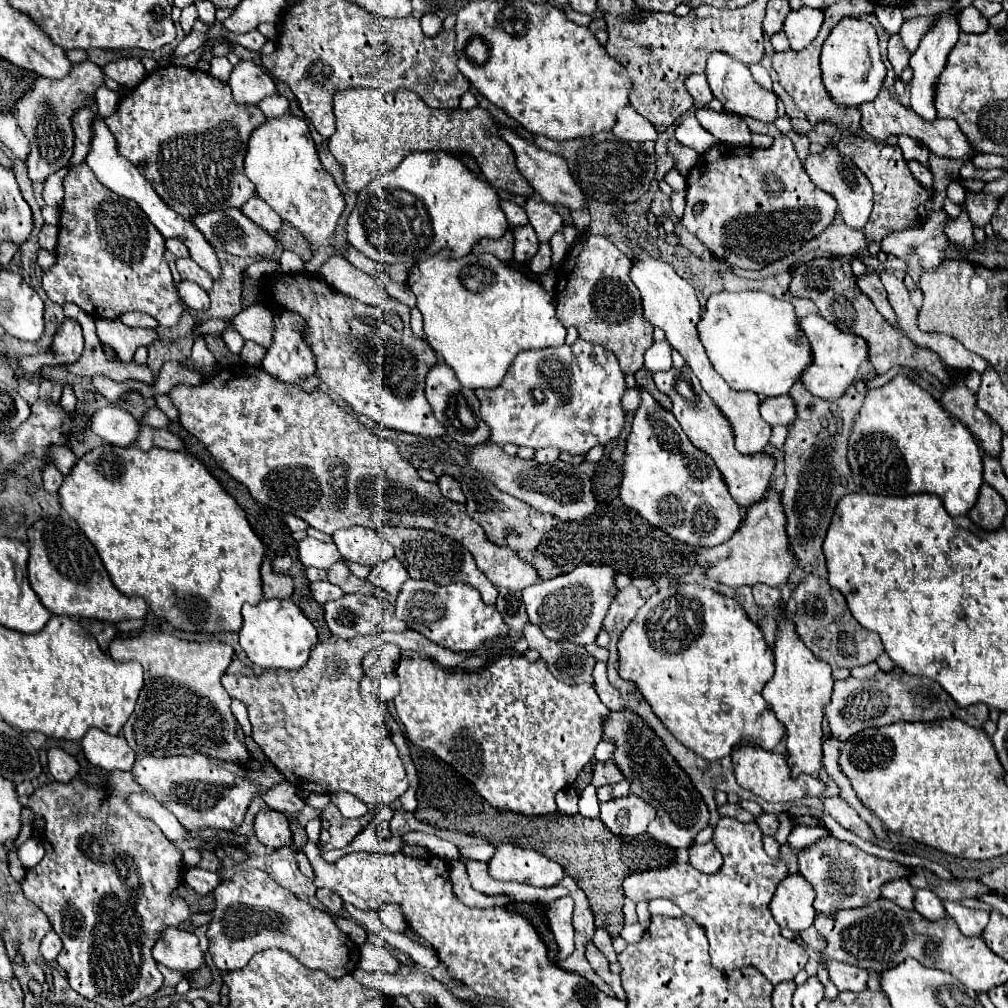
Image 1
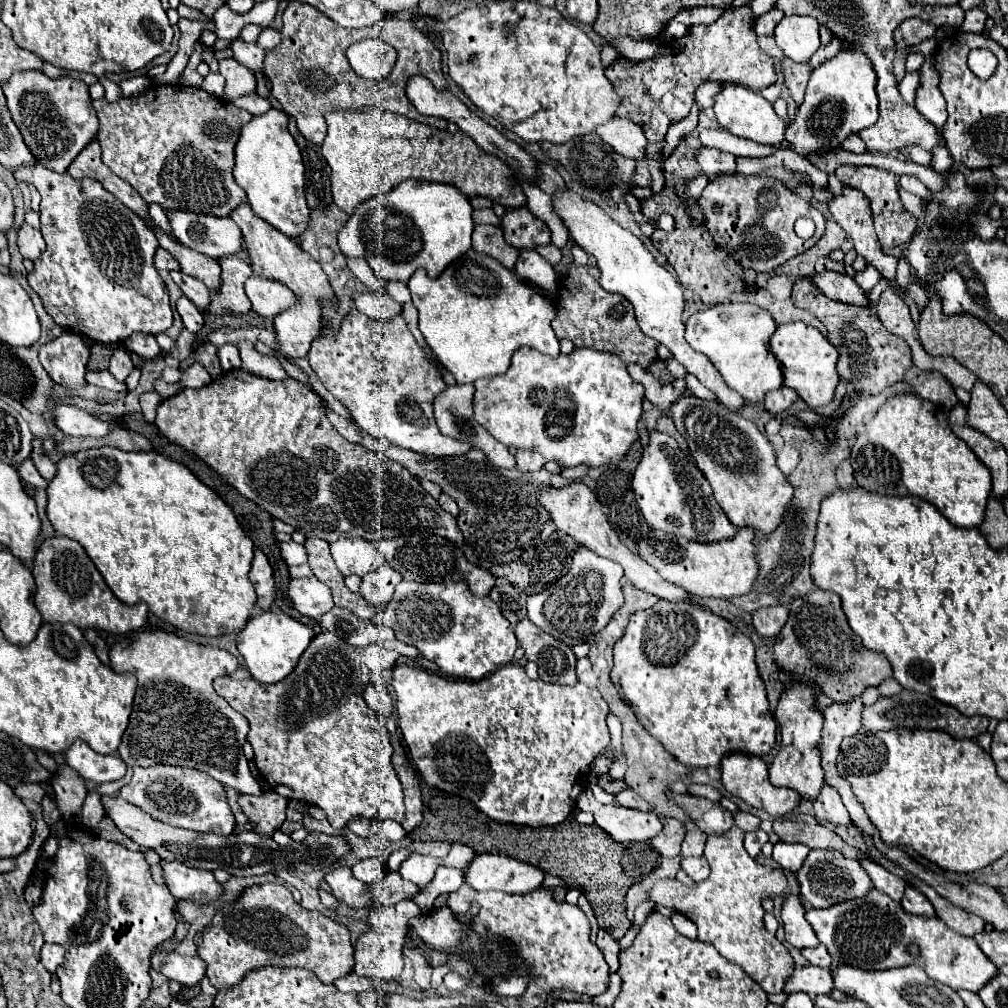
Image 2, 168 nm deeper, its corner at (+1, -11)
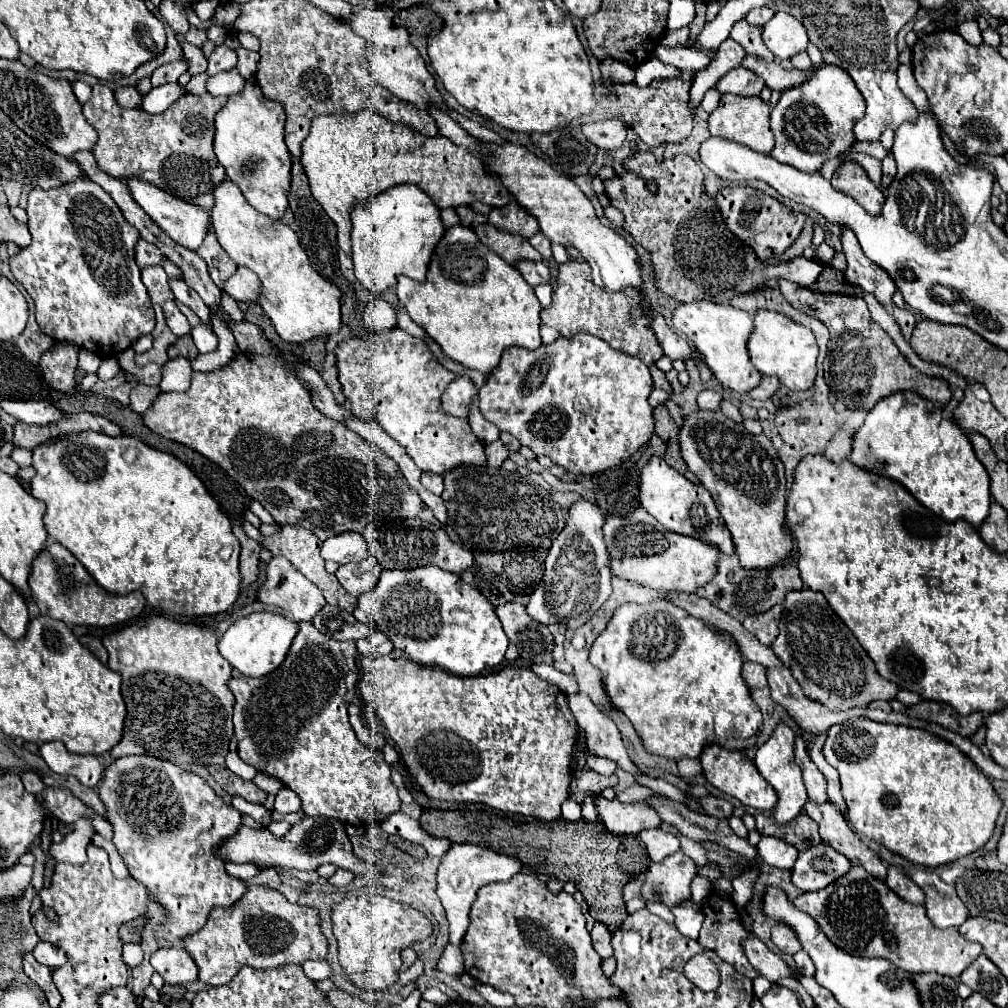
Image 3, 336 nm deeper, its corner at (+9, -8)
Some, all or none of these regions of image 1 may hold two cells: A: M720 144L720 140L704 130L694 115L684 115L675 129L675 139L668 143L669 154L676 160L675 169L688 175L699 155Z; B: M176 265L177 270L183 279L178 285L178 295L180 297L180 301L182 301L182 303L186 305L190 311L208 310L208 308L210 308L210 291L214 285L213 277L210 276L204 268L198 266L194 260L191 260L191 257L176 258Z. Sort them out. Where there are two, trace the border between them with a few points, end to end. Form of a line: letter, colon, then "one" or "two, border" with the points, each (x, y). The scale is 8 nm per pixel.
A: two, border (675, 139), (687, 147), (699, 154)
B: two, border (183, 280), (187, 279), (197, 283), (209, 293)

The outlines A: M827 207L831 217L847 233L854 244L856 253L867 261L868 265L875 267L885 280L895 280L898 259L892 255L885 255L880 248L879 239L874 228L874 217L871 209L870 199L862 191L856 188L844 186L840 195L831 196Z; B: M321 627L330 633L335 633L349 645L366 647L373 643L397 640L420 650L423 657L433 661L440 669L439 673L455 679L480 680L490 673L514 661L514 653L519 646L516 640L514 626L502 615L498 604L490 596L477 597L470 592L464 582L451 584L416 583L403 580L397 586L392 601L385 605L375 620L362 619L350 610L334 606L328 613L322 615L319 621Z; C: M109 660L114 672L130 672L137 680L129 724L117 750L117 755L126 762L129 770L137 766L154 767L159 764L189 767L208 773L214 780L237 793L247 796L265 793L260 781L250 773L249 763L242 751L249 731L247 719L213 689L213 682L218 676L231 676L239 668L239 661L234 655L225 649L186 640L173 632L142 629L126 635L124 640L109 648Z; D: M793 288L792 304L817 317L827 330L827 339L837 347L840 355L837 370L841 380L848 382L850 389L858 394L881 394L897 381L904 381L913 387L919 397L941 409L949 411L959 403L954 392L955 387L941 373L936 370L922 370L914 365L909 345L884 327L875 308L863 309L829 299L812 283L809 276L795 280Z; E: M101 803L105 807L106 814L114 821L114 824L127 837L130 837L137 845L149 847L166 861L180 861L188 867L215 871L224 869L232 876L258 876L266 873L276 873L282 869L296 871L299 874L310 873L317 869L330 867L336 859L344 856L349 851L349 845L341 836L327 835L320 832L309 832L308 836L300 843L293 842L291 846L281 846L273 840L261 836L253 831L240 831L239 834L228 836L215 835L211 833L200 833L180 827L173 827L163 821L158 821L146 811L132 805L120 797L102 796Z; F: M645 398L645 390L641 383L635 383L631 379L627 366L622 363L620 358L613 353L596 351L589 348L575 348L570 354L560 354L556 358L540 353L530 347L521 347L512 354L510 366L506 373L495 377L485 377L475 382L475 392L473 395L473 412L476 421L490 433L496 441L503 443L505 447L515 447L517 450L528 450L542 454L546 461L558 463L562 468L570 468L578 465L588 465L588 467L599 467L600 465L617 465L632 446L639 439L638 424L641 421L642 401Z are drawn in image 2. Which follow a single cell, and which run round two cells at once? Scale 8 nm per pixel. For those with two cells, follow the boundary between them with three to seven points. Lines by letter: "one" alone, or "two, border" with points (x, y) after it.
A: one
B: two, border (374, 621), (389, 626), (393, 630), (395, 639)
C: one
D: one
E: one
F: one

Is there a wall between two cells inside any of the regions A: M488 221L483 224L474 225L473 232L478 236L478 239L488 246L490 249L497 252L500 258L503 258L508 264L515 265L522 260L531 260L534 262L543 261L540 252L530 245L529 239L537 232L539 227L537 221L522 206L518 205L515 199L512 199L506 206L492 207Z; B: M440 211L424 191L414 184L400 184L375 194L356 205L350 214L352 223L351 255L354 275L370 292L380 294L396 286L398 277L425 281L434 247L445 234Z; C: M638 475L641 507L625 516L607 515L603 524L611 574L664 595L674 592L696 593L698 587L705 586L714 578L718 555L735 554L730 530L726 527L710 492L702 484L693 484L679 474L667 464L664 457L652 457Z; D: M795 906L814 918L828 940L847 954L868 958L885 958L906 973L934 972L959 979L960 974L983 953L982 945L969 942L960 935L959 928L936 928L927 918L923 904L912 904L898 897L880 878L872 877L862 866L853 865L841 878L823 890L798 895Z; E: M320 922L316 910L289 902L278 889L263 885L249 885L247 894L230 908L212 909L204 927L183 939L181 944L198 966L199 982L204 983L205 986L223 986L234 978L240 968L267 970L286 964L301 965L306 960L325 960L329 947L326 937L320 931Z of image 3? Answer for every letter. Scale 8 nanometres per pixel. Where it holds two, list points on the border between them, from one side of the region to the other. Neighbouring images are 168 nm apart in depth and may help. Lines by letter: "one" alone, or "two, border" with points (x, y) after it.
A: two, border (487, 222), (499, 229), (528, 239)
B: one
C: two, border (641, 507), (666, 530), (682, 535), (690, 535), (695, 539), (710, 543), (721, 552)
D: one
E: one

